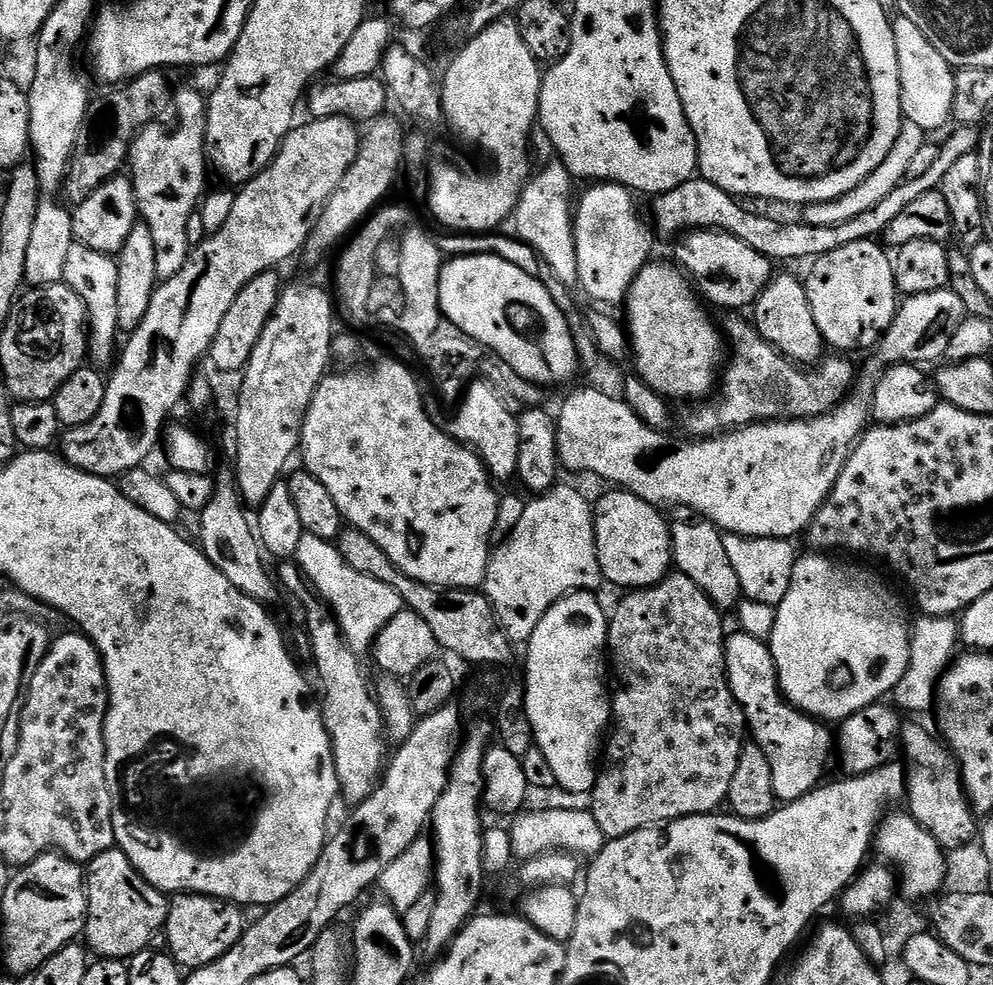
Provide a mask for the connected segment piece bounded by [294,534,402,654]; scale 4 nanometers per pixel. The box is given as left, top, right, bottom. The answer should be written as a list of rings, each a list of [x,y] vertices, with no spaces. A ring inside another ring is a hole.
[[[305,534],[302,542],[298,542],[294,563],[300,568],[300,573],[303,574],[305,581],[314,589],[315,595],[327,605],[332,615],[336,617],[340,632],[344,636],[344,643],[353,653],[361,654],[360,652],[366,651],[367,648],[369,651],[375,645],[378,634],[386,626],[386,622],[390,622],[390,618],[394,618],[402,610],[401,600],[395,590],[386,583],[378,581],[377,578],[367,577],[366,574],[360,574],[353,567],[348,566],[333,541]]]

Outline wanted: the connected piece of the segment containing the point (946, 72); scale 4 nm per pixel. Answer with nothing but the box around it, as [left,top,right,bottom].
[892,15,956,134]

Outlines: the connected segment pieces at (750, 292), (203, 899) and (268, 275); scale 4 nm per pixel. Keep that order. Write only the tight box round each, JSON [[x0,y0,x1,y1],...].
[[675,230,773,310],[166,894,245,969],[207,271,285,373]]

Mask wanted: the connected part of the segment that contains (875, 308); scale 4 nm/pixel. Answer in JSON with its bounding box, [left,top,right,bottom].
[804,239,898,354]

